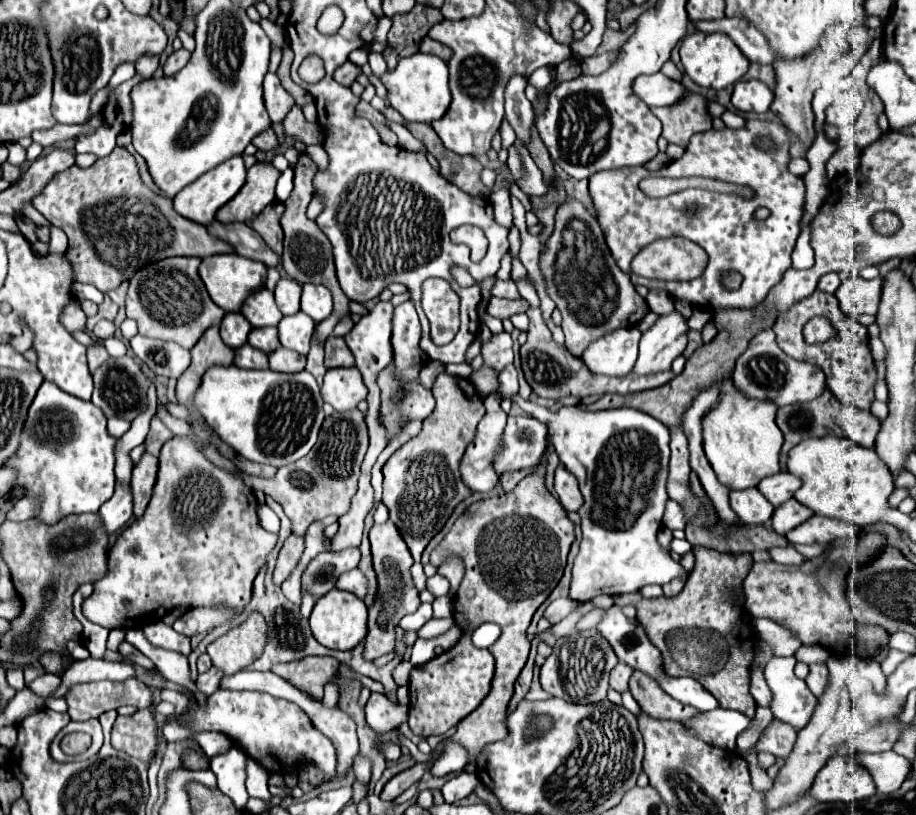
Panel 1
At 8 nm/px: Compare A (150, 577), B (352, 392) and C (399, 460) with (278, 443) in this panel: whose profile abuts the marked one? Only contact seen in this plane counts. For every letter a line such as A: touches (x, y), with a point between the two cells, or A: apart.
A: touches (199, 388)
B: touches (321, 393)
C: apart

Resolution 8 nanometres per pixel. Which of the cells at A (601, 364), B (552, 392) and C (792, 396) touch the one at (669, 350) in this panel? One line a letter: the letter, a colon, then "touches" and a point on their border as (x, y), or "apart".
A: touches (638, 352)
B: touches (650, 373)
C: apart

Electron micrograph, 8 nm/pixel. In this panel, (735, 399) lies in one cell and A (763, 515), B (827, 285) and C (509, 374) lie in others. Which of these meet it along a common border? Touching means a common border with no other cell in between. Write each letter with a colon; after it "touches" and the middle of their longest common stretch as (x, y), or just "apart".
A: touches (743, 489)
B: apart
C: apart

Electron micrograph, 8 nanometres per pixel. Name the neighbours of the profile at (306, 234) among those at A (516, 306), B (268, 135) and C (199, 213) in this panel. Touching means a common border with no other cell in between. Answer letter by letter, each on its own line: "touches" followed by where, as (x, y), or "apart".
A: apart
B: apart
C: apart

